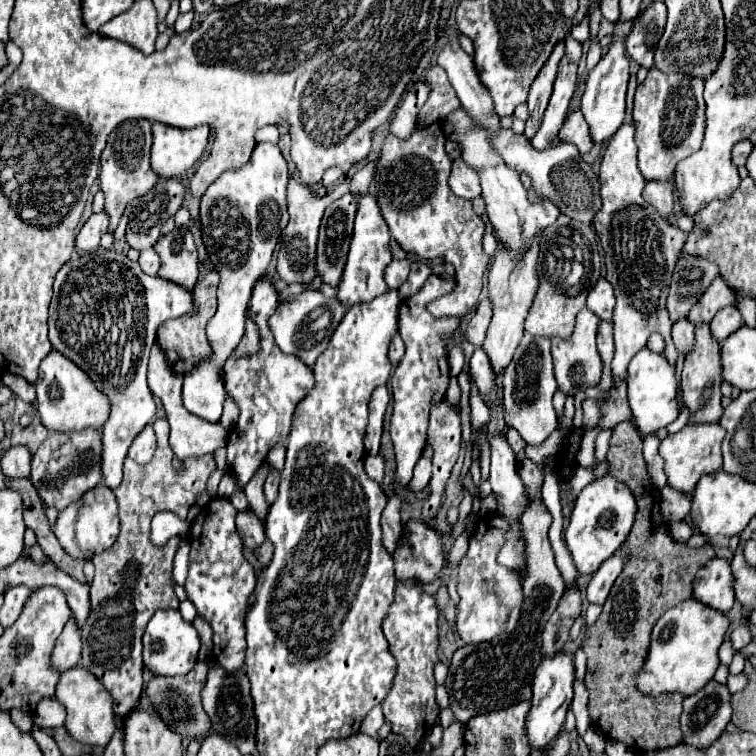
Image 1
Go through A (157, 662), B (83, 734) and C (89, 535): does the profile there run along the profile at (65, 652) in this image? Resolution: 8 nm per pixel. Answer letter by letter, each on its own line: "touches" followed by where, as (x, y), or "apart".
A: apart
B: touches (70, 668)
C: apart

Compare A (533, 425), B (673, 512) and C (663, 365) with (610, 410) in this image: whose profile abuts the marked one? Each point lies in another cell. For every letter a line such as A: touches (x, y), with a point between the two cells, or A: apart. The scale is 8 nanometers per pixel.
A: apart
B: apart
C: touches (628, 403)

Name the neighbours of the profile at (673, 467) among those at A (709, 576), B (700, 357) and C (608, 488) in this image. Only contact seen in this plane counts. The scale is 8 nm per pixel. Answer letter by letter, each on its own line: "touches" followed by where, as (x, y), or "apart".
A: apart
B: touches (703, 422)
C: apart

